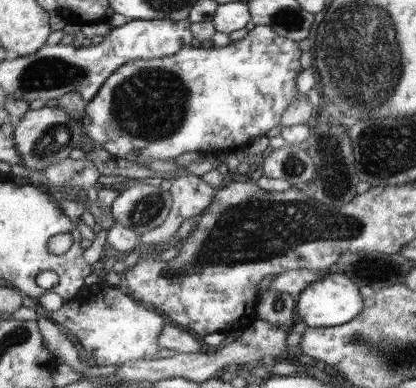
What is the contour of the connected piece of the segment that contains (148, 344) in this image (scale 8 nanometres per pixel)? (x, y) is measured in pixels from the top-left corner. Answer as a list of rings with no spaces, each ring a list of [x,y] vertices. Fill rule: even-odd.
[[[107,283],[85,285],[78,295],[65,300],[58,311],[48,316],[78,339],[98,365],[124,365],[129,361],[164,359],[175,355],[174,351],[160,345],[161,331],[166,323],[164,317],[158,315],[158,311],[154,313],[144,309],[130,295]]]

